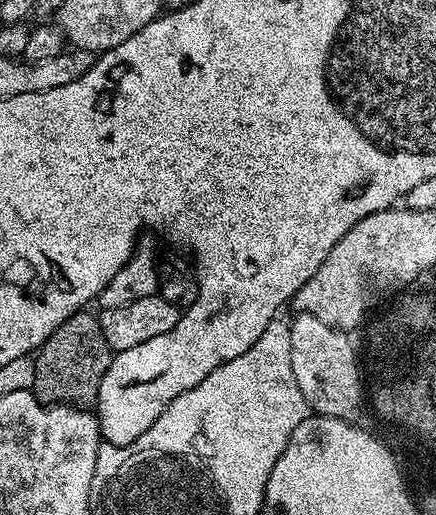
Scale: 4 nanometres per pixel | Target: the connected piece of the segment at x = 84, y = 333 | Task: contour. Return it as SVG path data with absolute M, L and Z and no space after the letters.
M89 311L75 312L36 350L31 392L47 405L72 405L75 409L96 406L99 383L111 372L113 356L115 350L103 335L100 320Z

